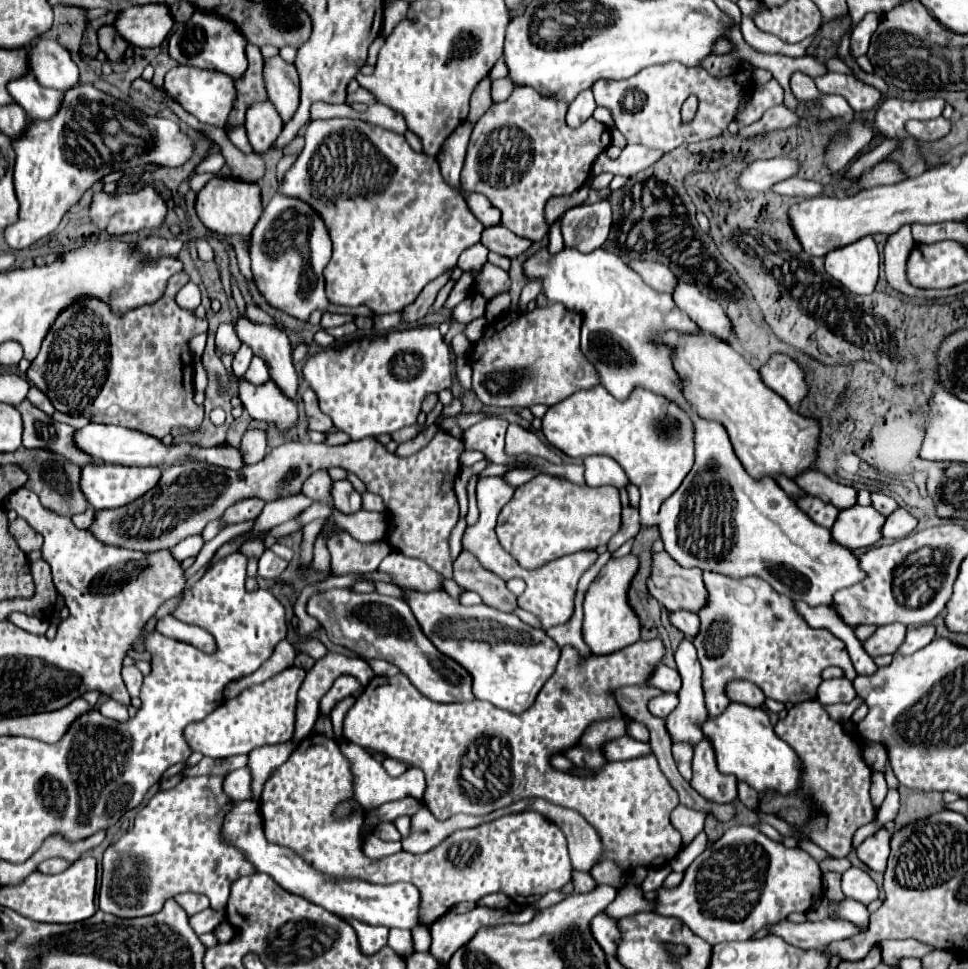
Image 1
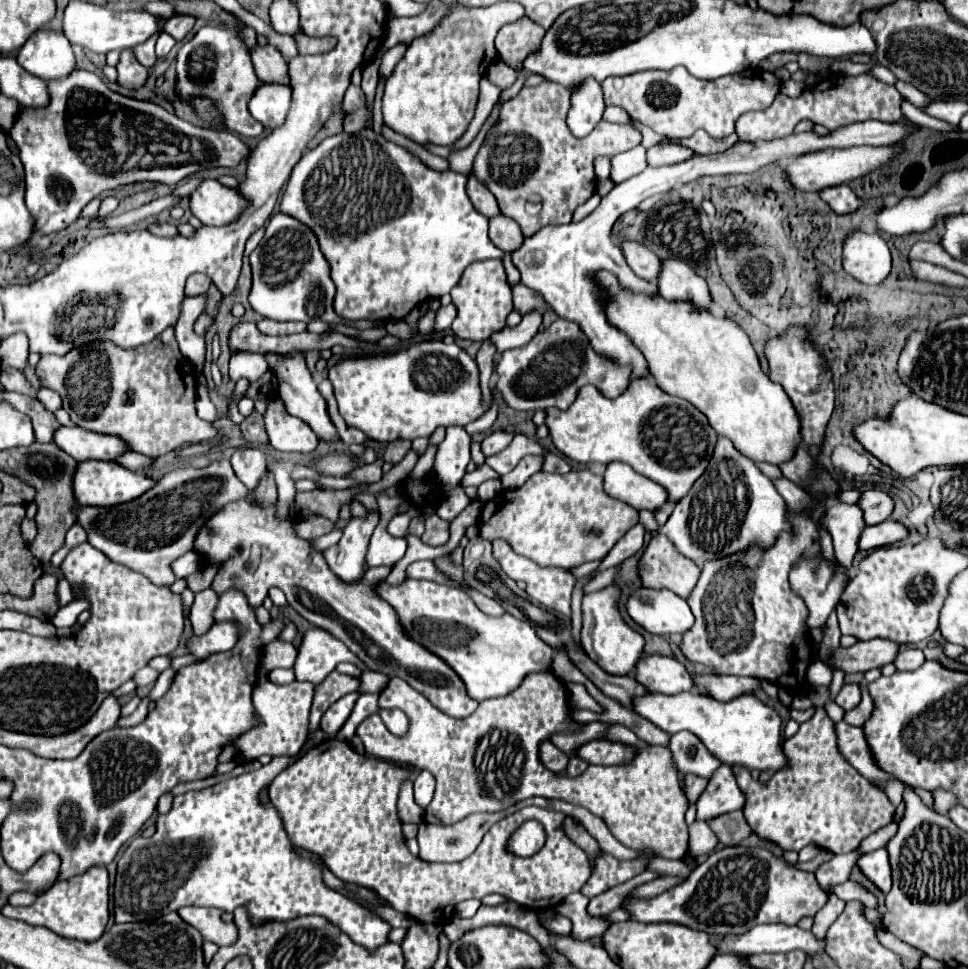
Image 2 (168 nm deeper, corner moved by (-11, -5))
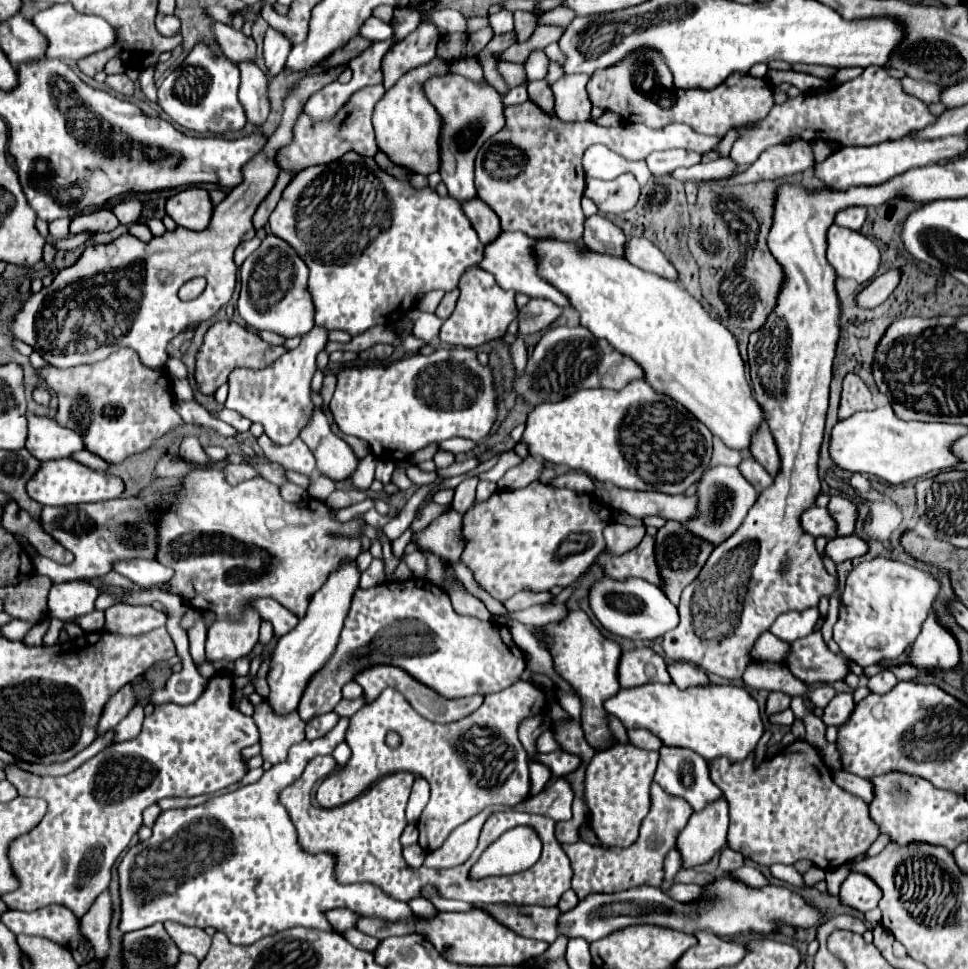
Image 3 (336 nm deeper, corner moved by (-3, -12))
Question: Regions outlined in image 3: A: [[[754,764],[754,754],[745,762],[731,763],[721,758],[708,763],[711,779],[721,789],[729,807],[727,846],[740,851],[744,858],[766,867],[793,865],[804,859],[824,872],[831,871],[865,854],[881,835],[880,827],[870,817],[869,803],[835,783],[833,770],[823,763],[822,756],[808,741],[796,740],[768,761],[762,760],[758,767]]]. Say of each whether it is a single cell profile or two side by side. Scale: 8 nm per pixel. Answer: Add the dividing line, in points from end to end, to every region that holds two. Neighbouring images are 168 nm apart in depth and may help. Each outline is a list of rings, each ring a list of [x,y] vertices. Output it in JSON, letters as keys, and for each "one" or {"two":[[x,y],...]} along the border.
{"A":"one"}

